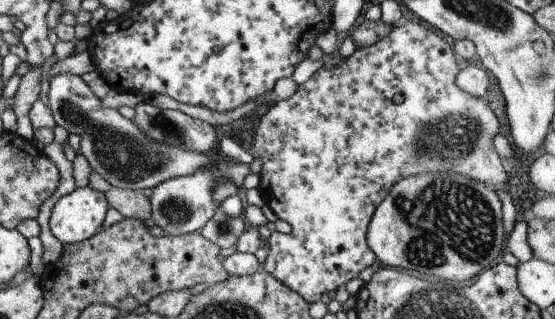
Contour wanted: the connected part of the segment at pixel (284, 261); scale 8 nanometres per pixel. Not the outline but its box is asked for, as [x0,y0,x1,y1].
[248,17,509,303]

